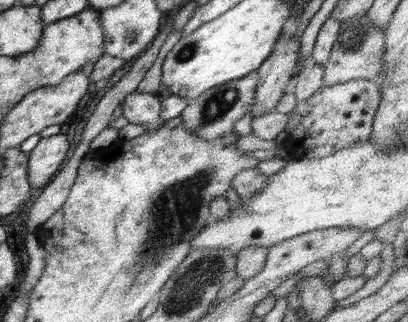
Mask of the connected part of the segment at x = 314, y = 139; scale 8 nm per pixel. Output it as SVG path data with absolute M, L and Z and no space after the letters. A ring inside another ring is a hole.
M349 80L334 86L323 86L305 101L297 101L291 113L299 116L294 130L286 129L286 139L281 148L286 150L287 158L326 158L342 148L350 148L357 144L364 143L371 136L373 118L381 101L380 85L371 80Z

